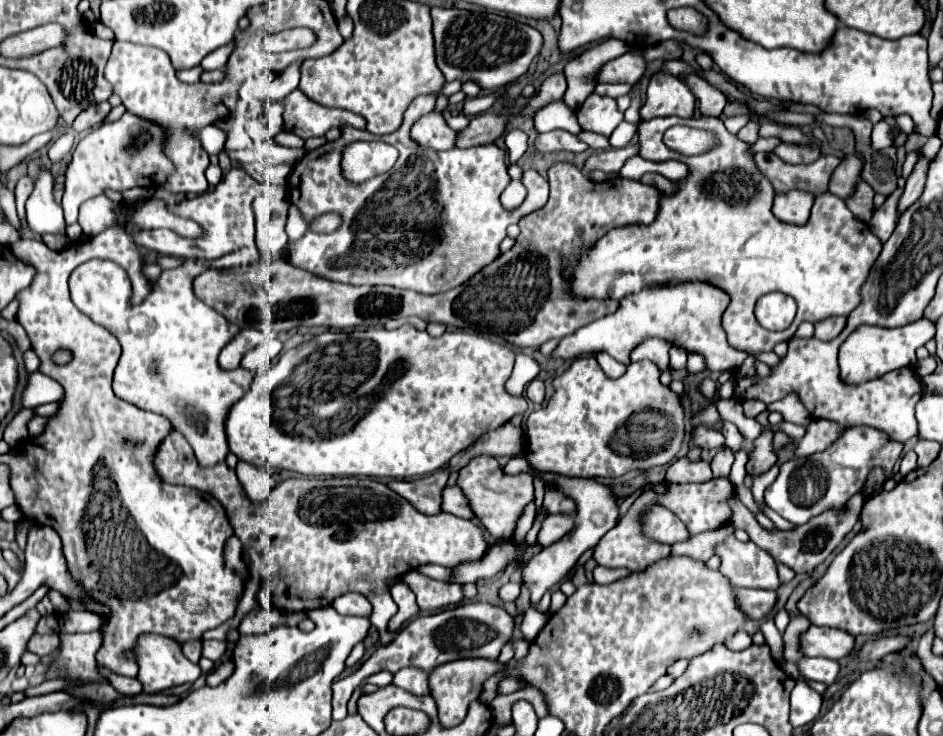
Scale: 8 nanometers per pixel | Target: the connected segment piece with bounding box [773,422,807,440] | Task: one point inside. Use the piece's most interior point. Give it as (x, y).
(795, 431)

